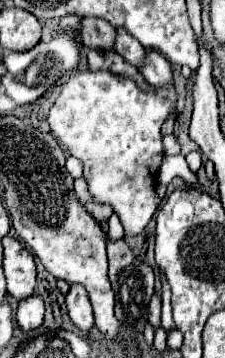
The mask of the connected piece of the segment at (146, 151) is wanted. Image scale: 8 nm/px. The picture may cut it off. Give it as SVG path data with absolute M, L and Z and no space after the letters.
M75 71L63 85L55 105L49 111L47 121L51 127L51 135L59 139L59 147L63 147L67 155L81 159L83 179L87 181L93 201L113 207L115 215L121 219L125 235L139 235L159 209L161 197L157 195L157 171L165 157L161 143L161 125L169 117L173 107L173 87L145 93L131 79L111 75L109 71Z

